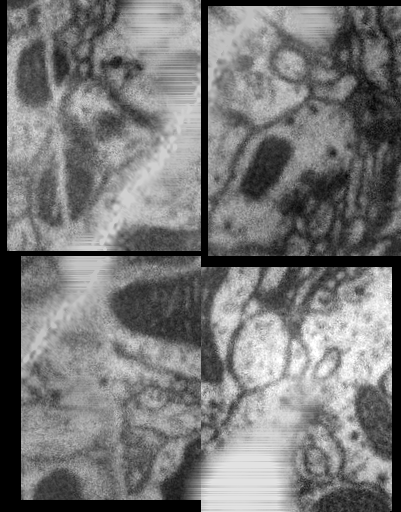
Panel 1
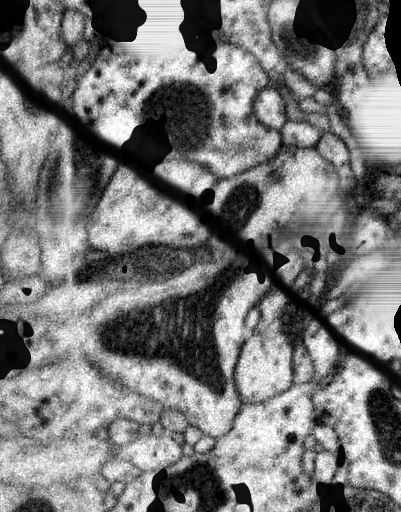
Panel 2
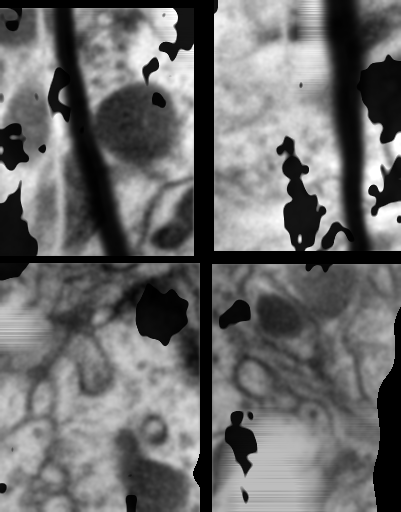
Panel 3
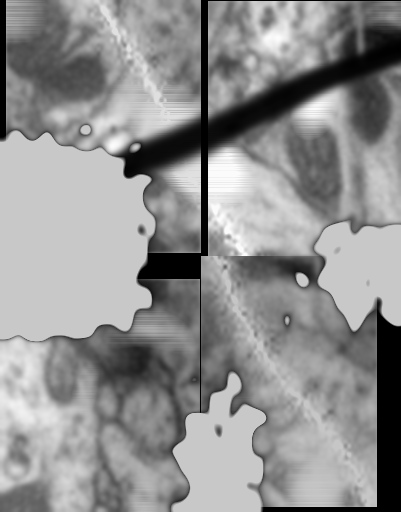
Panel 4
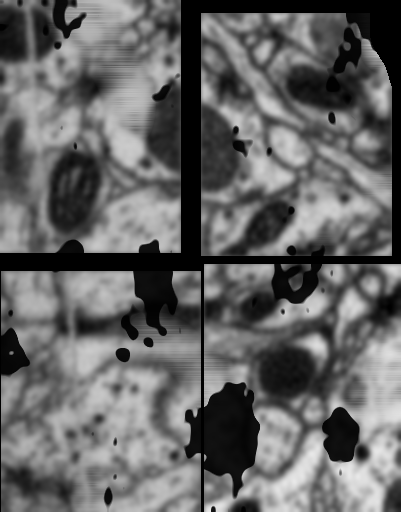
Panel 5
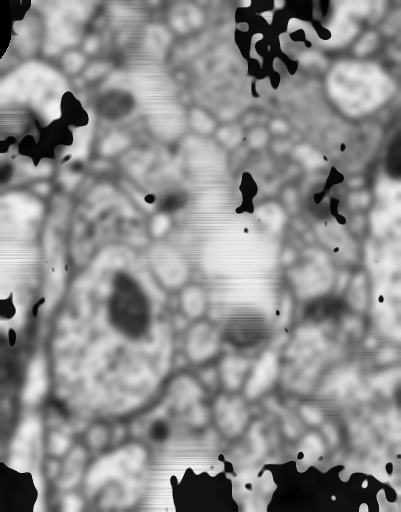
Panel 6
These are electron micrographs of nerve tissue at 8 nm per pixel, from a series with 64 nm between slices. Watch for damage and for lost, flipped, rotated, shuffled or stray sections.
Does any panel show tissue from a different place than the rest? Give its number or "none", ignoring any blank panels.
6

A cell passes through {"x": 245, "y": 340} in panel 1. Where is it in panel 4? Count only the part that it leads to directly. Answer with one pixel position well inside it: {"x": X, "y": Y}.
{"x": 145, "y": 411}

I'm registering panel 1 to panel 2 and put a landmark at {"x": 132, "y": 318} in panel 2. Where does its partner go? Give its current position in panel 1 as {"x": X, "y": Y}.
{"x": 152, "y": 295}

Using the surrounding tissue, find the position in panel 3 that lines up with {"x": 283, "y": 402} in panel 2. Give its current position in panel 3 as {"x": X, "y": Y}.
{"x": 9, "y": 439}

